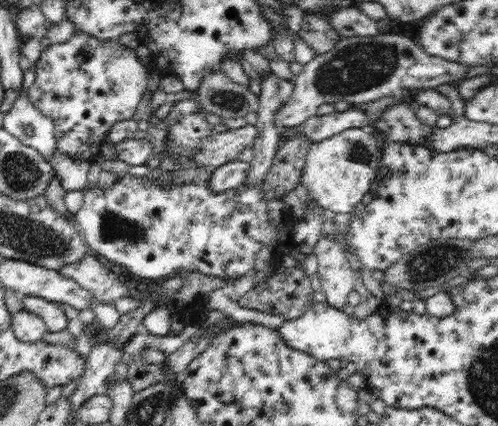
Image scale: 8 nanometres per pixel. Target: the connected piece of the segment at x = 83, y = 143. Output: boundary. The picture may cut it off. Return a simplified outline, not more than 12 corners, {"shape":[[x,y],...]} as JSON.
{"shape":[[119,38],[44,48],[28,100],[57,152],[94,162],[147,68]]}

